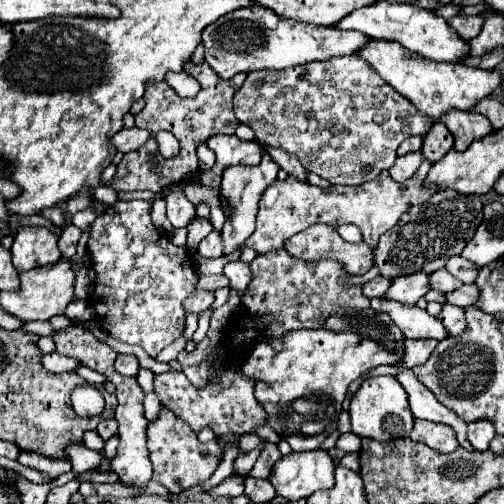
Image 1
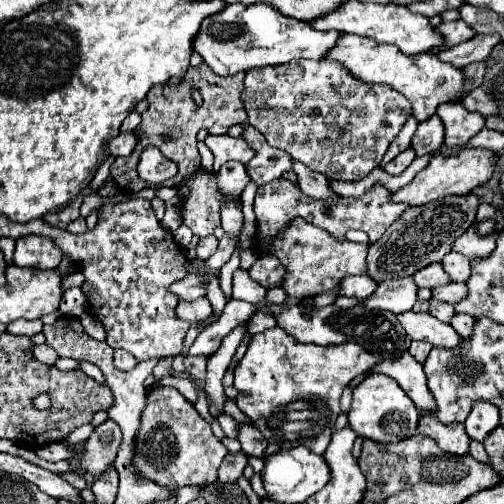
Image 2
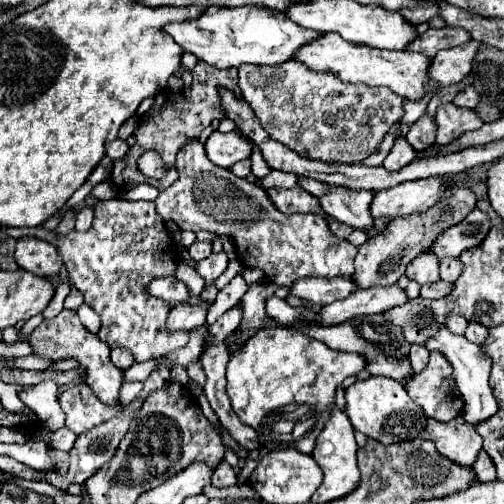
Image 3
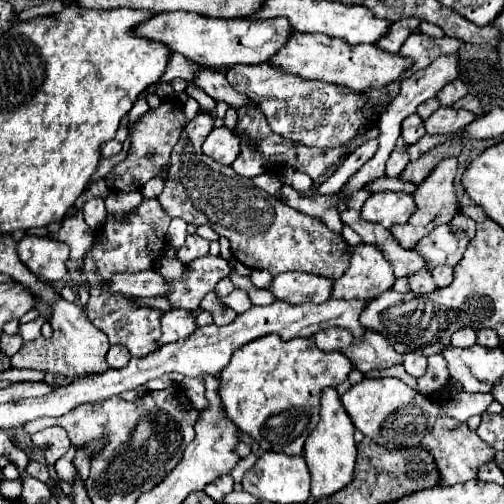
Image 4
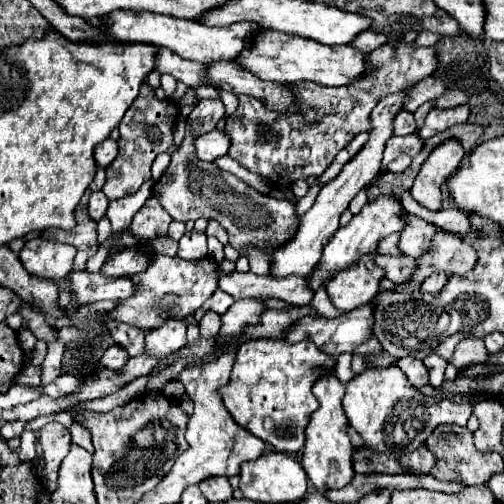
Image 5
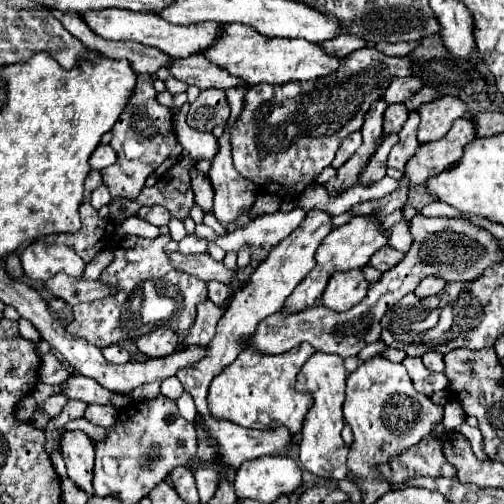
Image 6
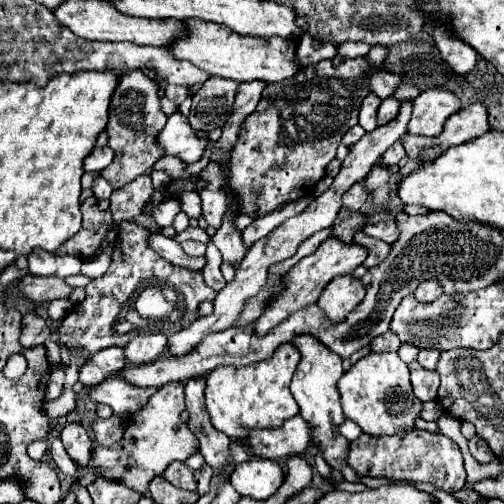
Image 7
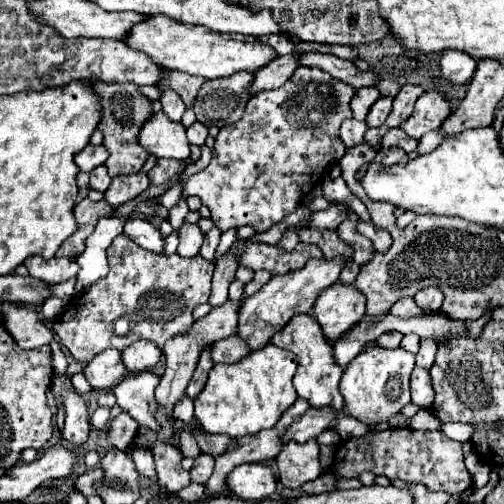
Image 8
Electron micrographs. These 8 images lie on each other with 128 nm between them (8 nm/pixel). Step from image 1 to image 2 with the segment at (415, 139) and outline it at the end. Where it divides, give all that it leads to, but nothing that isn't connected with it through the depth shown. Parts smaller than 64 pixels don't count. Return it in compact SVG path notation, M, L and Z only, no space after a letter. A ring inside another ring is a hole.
M410 116L408 122L404 124L404 128L400 130L400 136L396 136L396 140L390 144L390 148L388 148L388 152L386 152L386 156L384 156L384 160L382 160L380 166L388 164L388 162L390 162L392 158L396 158L400 152L404 152L406 148L410 148L410 144L412 144L412 136L414 136L414 132L416 132L416 126L418 126L416 118Z

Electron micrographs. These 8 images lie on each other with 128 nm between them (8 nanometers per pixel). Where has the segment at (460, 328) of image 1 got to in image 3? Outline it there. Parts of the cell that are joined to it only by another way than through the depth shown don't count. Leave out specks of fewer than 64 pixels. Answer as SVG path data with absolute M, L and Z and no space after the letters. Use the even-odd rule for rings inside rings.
M468 322L468 328L466 328L464 336L468 338L468 342L482 344L486 340L486 336L488 336L488 328L482 326L482 324L476 324L476 322Z

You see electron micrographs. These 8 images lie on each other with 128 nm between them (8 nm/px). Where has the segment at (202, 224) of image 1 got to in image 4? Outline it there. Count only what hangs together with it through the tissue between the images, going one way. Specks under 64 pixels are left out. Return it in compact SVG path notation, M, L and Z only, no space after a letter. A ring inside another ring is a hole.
M198 114L184 128L172 150L172 164L164 190L158 196L164 212L170 218L188 218L186 222L194 226L214 224L214 230L224 230L218 234L230 240L234 258L248 268L268 270L272 276L300 271L338 280L350 266L350 246L344 238L328 230L322 220L282 204L278 196L256 188L250 178L238 176L232 168L204 156L202 142L212 126L214 120L210 114Z

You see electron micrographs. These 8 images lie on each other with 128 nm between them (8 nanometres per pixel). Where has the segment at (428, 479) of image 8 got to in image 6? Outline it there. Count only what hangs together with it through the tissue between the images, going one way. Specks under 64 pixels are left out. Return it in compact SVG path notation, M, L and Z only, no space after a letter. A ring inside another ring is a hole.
M426 436L408 452L402 452L388 464L382 464L380 472L390 484L402 484L414 476L456 476L456 470L444 460L444 454L440 452L440 440L432 436Z

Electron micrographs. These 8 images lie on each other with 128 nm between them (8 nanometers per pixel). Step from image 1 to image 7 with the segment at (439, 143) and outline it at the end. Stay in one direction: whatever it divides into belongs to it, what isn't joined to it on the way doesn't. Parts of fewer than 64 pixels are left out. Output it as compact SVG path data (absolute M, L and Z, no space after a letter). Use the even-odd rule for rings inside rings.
M390 96L388 100L382 100L380 110L378 110L378 126L384 126L384 124L392 122L396 118L398 110L400 110L400 102L394 96Z

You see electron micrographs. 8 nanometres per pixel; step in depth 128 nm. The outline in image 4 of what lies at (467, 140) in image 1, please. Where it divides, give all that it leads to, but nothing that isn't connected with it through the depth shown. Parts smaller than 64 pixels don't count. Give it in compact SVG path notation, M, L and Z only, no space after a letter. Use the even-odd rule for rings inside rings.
M438 108L426 122L428 134L452 134L474 122L476 116L468 110L456 110L456 108Z

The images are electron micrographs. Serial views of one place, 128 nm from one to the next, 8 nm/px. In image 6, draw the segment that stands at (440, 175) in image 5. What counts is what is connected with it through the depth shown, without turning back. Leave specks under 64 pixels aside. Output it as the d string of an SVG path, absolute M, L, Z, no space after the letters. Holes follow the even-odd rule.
M456 120L444 138L418 146L416 154L408 162L406 176L416 186L426 184L428 178L452 168L462 158L462 150L470 140L474 140L472 120Z

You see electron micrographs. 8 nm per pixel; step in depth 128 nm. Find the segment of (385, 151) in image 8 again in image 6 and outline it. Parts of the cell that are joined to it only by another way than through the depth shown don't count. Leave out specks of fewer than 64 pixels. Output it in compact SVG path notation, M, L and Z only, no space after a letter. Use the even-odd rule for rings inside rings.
M410 112L408 122L404 124L400 136L400 142L392 148L390 156L388 156L388 166L396 168L396 170L404 170L406 162L414 156L416 148L418 148L418 140L416 140L416 130L420 124L420 114L418 112Z

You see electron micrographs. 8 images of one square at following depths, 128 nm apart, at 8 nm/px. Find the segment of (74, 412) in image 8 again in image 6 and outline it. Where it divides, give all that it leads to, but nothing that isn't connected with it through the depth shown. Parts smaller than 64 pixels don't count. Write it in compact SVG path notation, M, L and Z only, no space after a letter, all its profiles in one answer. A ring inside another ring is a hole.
M64 432L60 452L66 462L68 478L88 494L94 496L92 468L94 468L94 444L84 432Z

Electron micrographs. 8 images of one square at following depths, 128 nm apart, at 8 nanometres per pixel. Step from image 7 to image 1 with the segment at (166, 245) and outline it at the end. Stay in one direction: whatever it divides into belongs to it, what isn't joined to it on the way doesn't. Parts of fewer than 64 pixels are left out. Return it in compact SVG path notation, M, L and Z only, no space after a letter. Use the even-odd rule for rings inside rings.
M376 276L376 278L374 278L374 280L370 280L368 284L364 284L362 288L364 288L364 294L366 294L368 298L374 298L374 296L384 296L384 294L388 292L390 284L392 284L392 278Z

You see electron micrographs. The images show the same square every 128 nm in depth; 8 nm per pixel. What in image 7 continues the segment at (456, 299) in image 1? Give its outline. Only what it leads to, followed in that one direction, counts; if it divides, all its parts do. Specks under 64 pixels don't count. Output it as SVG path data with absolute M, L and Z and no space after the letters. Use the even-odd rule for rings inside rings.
M358 232L358 234L354 236L354 242L358 242L358 244L362 244L362 246L368 248L368 258L366 258L366 262L364 262L366 268L372 268L372 266L382 264L382 262L388 258L390 250L392 250L392 246L390 246L388 242L382 242L382 240L378 240L378 238L370 238L370 236L366 236L364 232Z

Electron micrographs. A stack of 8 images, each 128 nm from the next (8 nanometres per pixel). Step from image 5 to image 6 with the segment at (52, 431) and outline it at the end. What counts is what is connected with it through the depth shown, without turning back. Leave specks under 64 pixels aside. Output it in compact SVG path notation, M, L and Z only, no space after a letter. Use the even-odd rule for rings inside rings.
M48 353L40 363L38 369L39 379L45 384L56 385L62 384L69 377L73 376L72 373L68 372L52 353Z

